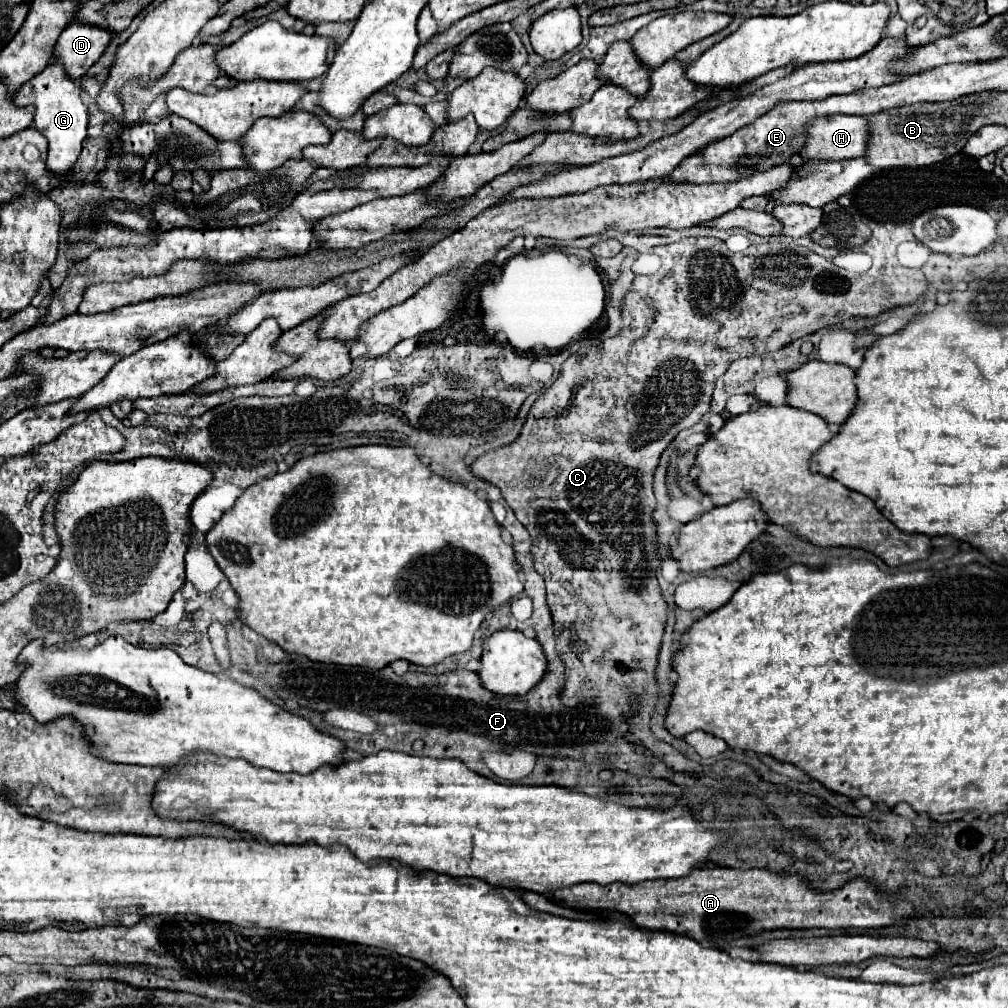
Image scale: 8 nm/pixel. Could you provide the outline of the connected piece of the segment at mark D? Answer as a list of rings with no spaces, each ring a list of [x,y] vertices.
[[[74,21],[58,39],[56,61],[66,67],[70,79],[80,79],[102,57],[112,37],[114,33],[104,27]]]

